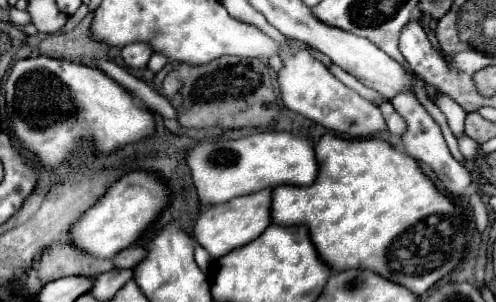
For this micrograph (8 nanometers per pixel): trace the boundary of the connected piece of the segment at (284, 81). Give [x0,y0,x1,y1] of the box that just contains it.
[278,48,386,138]

